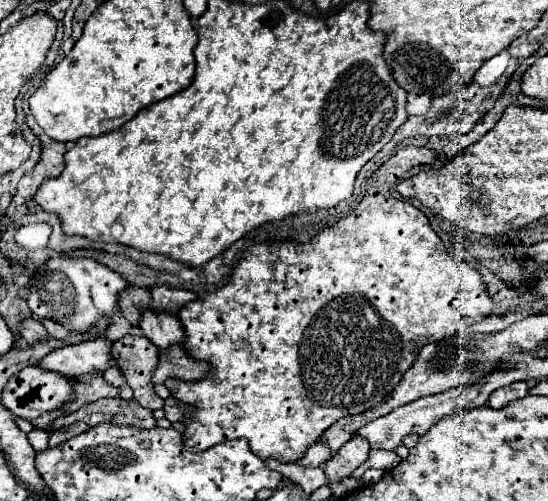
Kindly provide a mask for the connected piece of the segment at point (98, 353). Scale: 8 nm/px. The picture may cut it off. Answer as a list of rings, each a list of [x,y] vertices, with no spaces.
[[[93,339],[77,345],[61,347],[45,359],[41,359],[39,367],[45,371],[55,371],[65,377],[77,377],[83,373],[103,373],[113,365],[111,357],[111,341],[109,339]]]

